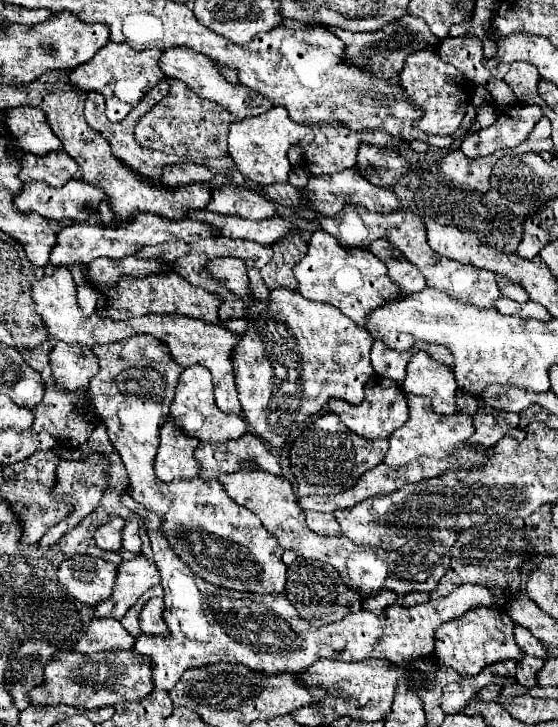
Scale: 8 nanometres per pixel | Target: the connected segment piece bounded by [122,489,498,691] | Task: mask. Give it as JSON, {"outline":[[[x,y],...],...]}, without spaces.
{"outline":[[[130,489],[122,495],[122,503],[138,517],[144,519],[146,535],[150,537],[154,563],[162,575],[166,609],[162,619],[170,631],[166,637],[146,637],[144,633],[136,639],[134,651],[152,661],[152,681],[156,689],[170,691],[190,667],[204,667],[210,663],[240,663],[256,671],[278,673],[294,671],[304,673],[318,659],[338,661],[364,661],[364,659],[386,659],[396,665],[422,659],[434,651],[436,627],[460,617],[462,613],[490,605],[498,607],[496,597],[486,585],[460,585],[448,597],[420,603],[414,607],[402,607],[400,603],[390,605],[390,617],[376,617],[374,613],[360,611],[350,613],[342,621],[324,627],[312,627],[300,619],[296,609],[282,593],[258,595],[240,593],[224,587],[210,585],[198,577],[188,565],[178,559],[170,547],[160,513],[148,511],[144,505],[130,497]]]}

